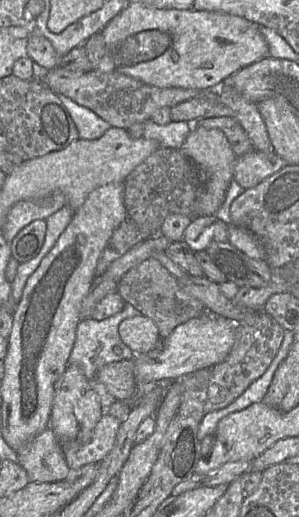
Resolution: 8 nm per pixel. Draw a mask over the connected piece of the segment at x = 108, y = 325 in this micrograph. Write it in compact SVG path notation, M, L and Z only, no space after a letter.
M125 302L123 310L118 314L103 321L96 321L93 319L82 320L79 322L76 329L75 341L68 359L68 365L79 368L86 378L91 381L91 387L97 394L102 408L108 408L115 403L117 399L111 396L107 392L106 387L97 380L97 373L105 365L134 359L134 352L120 339L118 328L124 320L138 316L143 315L129 303Z

